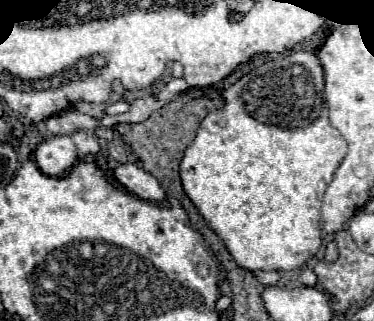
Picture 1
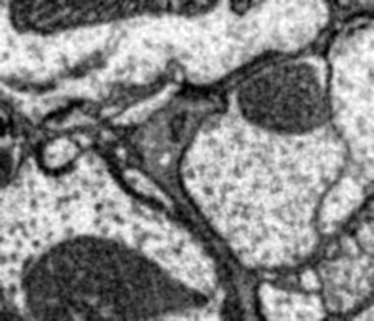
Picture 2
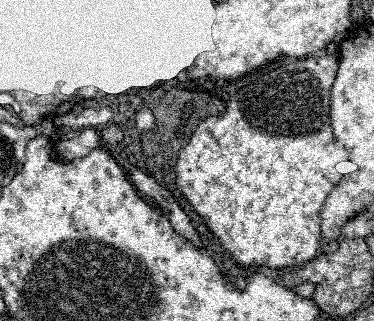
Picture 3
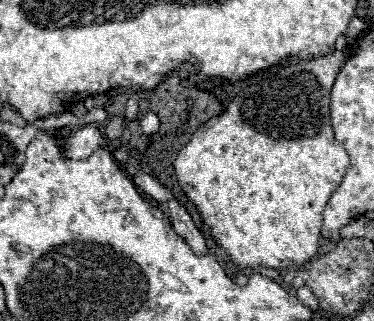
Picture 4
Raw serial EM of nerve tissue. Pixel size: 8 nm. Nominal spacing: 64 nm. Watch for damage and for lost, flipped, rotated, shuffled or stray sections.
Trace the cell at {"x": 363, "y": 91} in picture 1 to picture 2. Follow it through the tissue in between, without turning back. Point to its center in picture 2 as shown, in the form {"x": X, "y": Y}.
{"x": 371, "y": 60}

